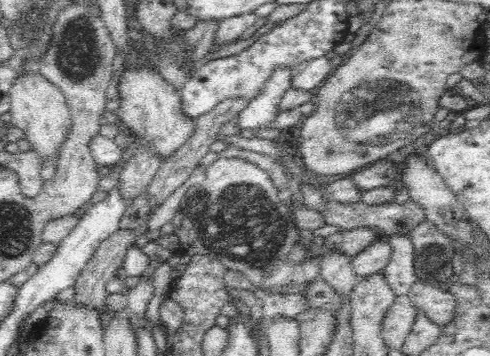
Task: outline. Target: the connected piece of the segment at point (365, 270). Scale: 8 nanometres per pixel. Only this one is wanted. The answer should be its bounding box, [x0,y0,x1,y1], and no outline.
[351,238,391,279]

